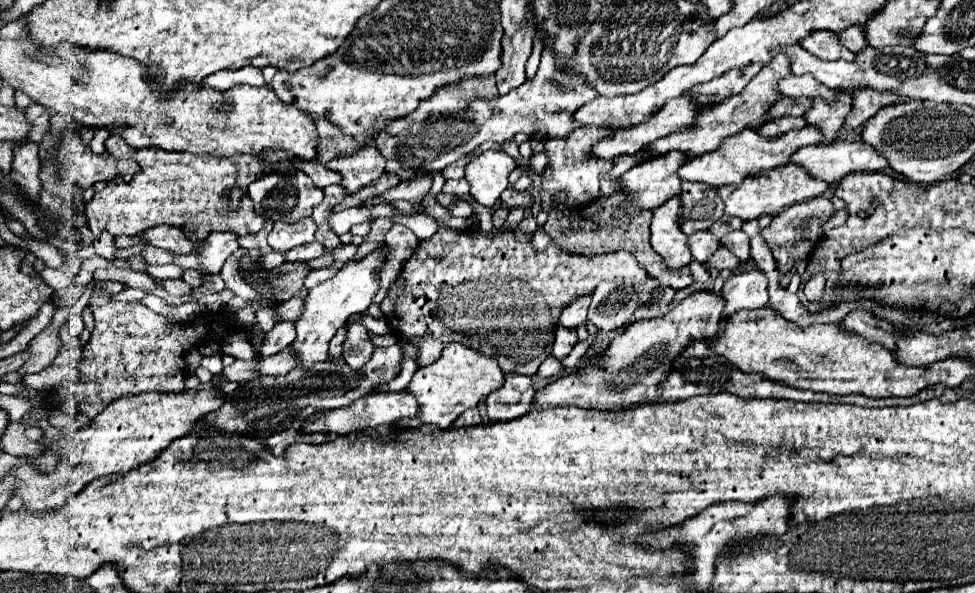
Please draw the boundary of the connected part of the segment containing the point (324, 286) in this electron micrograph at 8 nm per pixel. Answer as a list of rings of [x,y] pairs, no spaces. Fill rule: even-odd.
[[[383,245],[381,249],[365,255],[359,261],[347,261],[331,279],[315,285],[307,299],[305,299],[305,311],[299,321],[295,321],[297,337],[293,341],[295,349],[299,351],[299,365],[311,367],[317,361],[327,361],[327,349],[329,341],[337,333],[339,327],[347,323],[347,319],[353,313],[363,313],[373,303],[373,297],[379,291],[379,275],[385,269],[385,257],[389,247]]]

